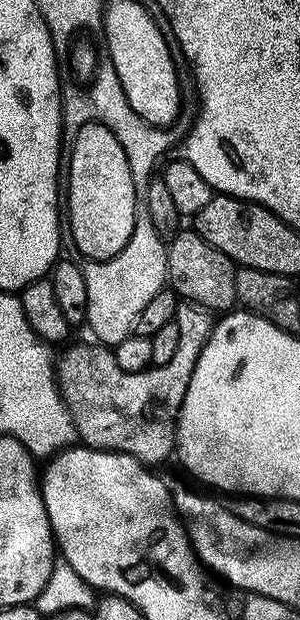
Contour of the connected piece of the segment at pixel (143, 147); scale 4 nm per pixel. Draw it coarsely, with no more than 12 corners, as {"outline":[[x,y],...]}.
{"outline":[[108,53],[86,87],[63,99],[63,124],[112,130],[139,196],[176,144],[146,124],[122,90]]}

